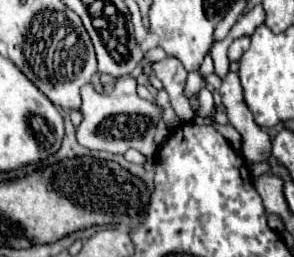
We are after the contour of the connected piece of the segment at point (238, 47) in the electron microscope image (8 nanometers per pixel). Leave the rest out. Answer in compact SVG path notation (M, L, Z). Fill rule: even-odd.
M248 37L236 39L236 41L230 45L230 49L228 49L228 59L230 59L232 63L238 61L238 59L242 57L242 53L248 49L248 45L250 45L250 39L248 39Z

